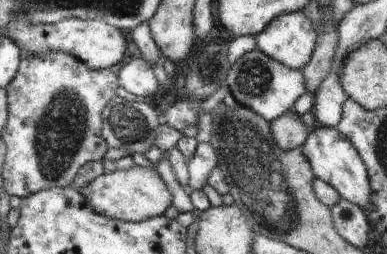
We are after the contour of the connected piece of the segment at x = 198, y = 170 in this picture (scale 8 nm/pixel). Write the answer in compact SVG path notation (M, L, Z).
M199 142L197 151L192 157L185 157L185 164L187 165L187 179L188 192L195 189L200 189L205 183L209 175L209 171L216 167L216 155L214 149L208 142Z

